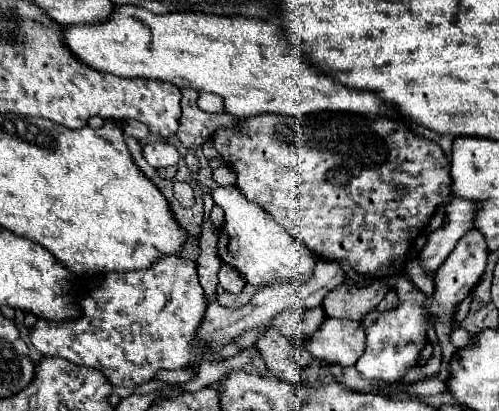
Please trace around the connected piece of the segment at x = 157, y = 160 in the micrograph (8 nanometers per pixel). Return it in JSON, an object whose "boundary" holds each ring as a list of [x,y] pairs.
{"boundary":[[[158,140],[158,142],[150,142],[144,146],[144,158],[146,162],[154,168],[154,170],[160,170],[160,168],[168,168],[168,166],[176,166],[180,156],[176,152],[176,148],[166,142],[166,140]]]}

